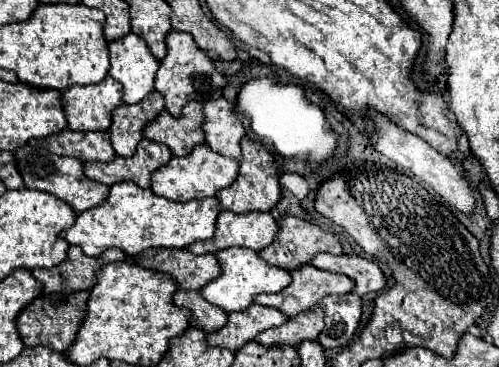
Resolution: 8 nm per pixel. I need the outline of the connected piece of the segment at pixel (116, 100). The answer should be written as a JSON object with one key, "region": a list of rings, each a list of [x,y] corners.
{"region":[[[107,76],[99,84],[71,86],[61,92],[61,104],[69,130],[93,132],[111,126],[111,112],[121,104],[123,90],[117,80]]]}

